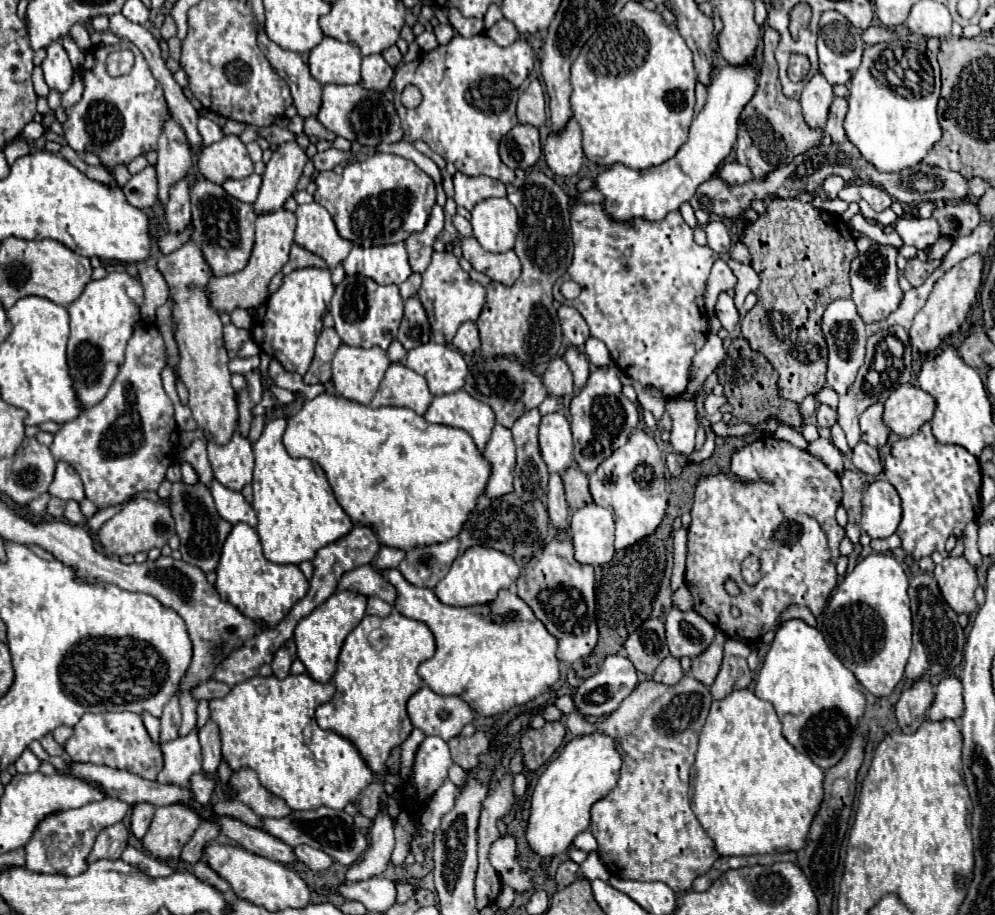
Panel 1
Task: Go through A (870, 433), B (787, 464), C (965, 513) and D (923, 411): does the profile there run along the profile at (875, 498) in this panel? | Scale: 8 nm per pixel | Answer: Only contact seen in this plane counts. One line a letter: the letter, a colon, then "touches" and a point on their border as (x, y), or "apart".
A: apart
B: apart
C: touches (899, 499)
D: apart

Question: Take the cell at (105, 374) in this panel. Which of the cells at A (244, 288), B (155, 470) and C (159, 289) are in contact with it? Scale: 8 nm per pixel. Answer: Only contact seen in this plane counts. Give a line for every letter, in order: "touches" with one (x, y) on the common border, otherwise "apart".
A: apart
B: touches (117, 372)
C: touches (143, 296)

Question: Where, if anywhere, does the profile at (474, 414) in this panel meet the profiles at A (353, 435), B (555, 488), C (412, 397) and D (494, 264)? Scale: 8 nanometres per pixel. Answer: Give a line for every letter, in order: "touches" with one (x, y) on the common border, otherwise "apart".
A: touches (455, 427)
B: apart
C: touches (427, 406)
D: apart

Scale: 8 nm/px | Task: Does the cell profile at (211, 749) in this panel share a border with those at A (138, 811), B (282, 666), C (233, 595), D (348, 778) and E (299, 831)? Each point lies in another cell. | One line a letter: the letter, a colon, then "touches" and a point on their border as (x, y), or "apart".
A: apart
B: apart
C: apart
D: touches (219, 735)
E: apart

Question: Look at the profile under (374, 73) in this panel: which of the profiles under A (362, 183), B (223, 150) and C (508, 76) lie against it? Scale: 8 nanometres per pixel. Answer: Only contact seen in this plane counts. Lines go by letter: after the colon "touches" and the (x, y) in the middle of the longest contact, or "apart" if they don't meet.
A: apart
B: apart
C: touches (392, 79)

